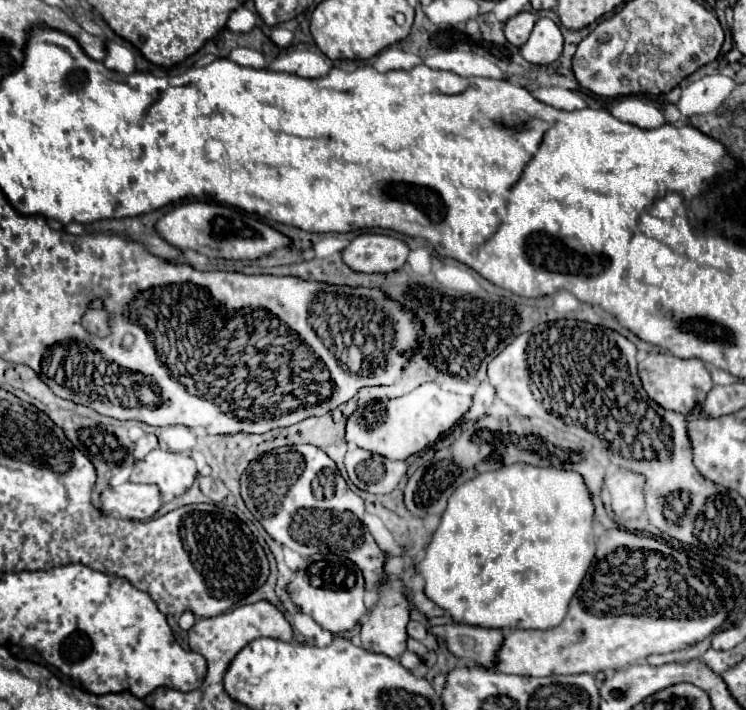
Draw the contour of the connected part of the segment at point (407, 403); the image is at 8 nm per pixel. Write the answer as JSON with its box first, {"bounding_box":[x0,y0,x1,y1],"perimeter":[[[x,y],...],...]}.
{"bounding_box":[346,383,472,459],"perimeter":[[[424,383],[412,393],[390,399],[374,401],[358,409],[346,425],[346,441],[354,441],[358,447],[378,453],[386,459],[408,459],[410,455],[434,445],[438,437],[450,433],[450,429],[466,415],[472,405],[472,397],[462,397],[440,389],[436,383]]]}

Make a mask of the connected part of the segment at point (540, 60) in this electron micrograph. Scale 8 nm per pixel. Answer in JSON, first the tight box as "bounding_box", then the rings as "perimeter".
{"bounding_box":[520,17,564,65],"perimeter":[[[542,17],[536,21],[530,39],[524,43],[520,53],[532,65],[550,65],[560,57],[562,43],[564,39],[558,25],[552,19]]]}

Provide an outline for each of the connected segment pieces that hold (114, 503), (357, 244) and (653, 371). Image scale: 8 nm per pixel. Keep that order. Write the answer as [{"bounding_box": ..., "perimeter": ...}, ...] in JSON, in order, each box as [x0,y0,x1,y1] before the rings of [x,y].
[{"bounding_box":[100,481,162,521],"perimeter":[[[130,481],[114,489],[106,487],[100,493],[100,501],[102,515],[118,513],[122,519],[138,519],[138,521],[152,517],[162,505],[160,491],[156,485],[138,485]]]},{"bounding_box":[342,233,408,273],"perimeter":[[[362,233],[342,251],[342,261],[360,273],[388,273],[406,263],[408,245],[380,233]]]},{"bounding_box":[638,353,712,413],"perimeter":[[[650,353],[644,361],[638,363],[638,373],[648,397],[664,409],[676,413],[688,413],[696,403],[702,403],[712,389],[710,373],[700,359],[678,359],[668,353]]]}]

